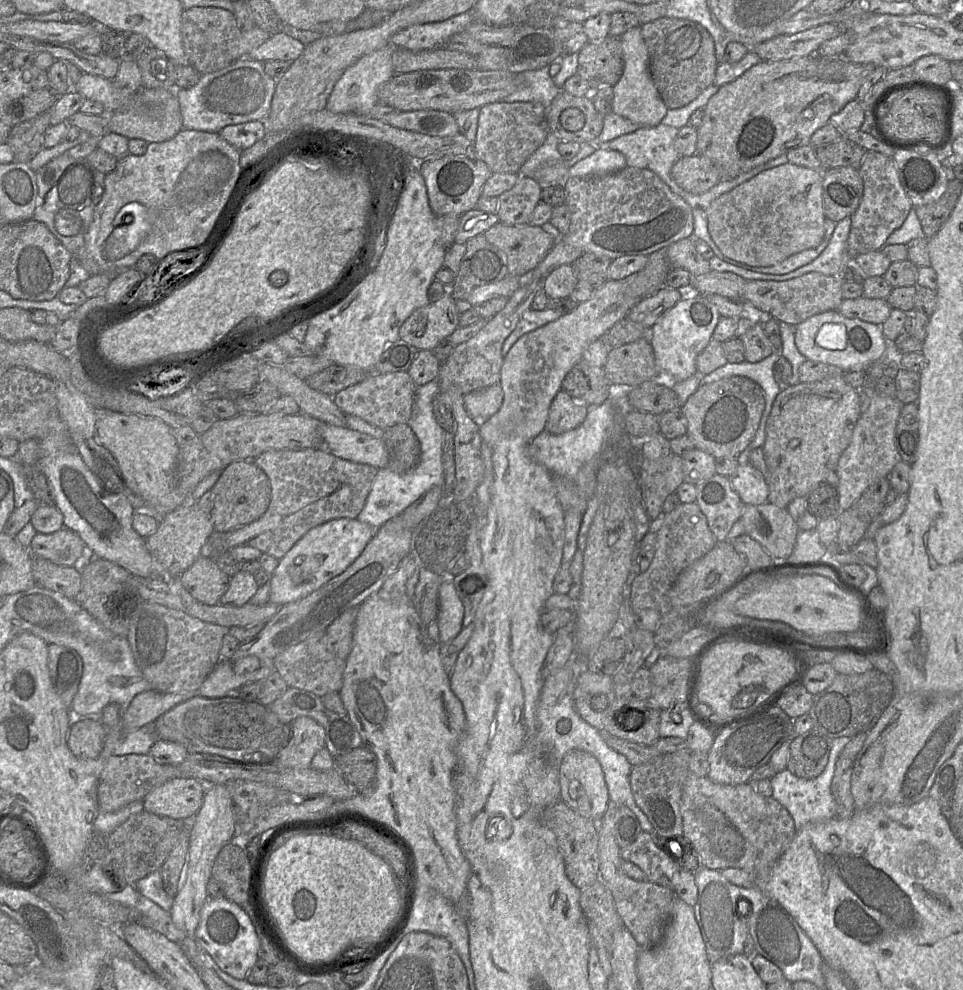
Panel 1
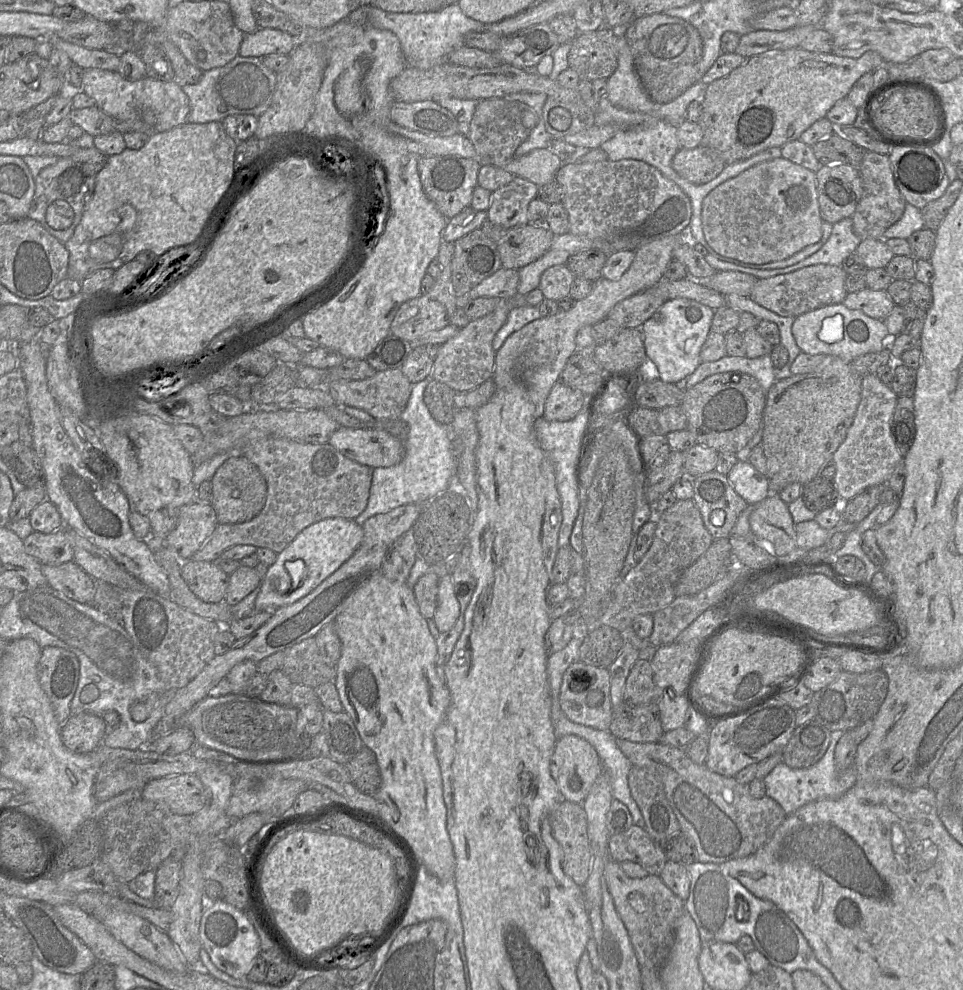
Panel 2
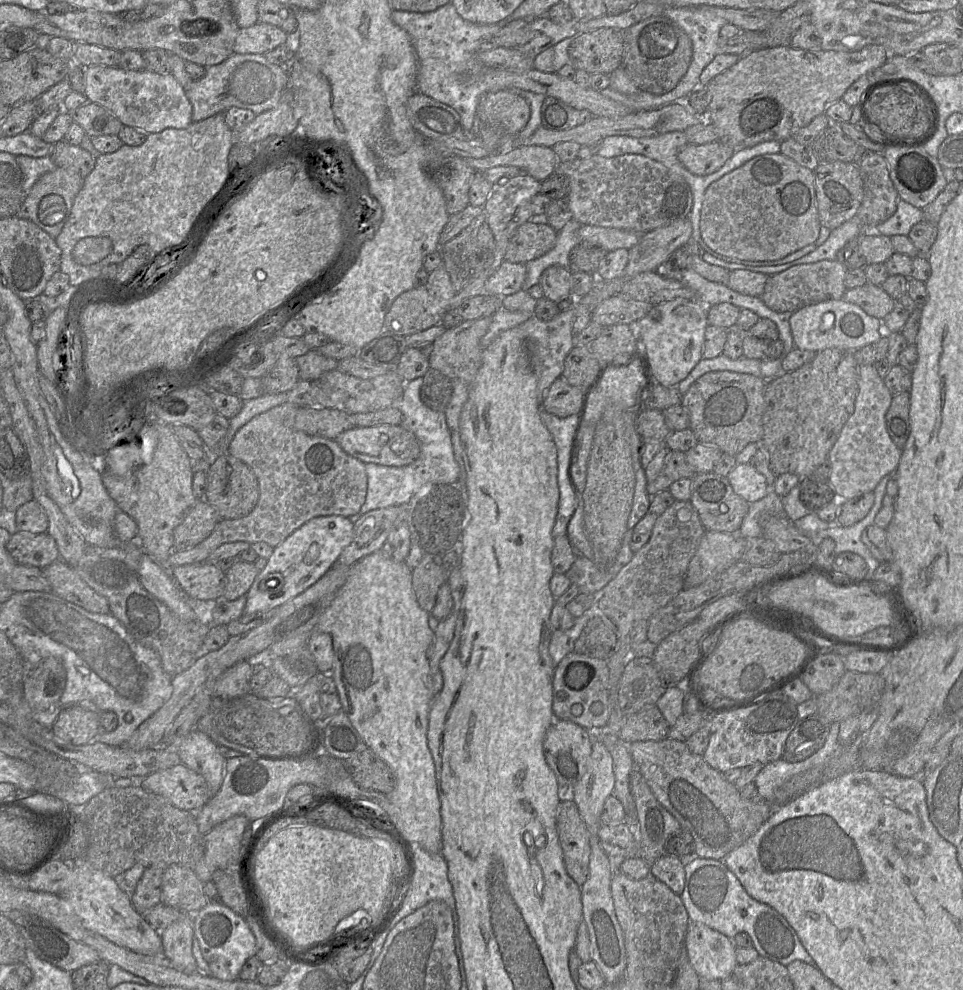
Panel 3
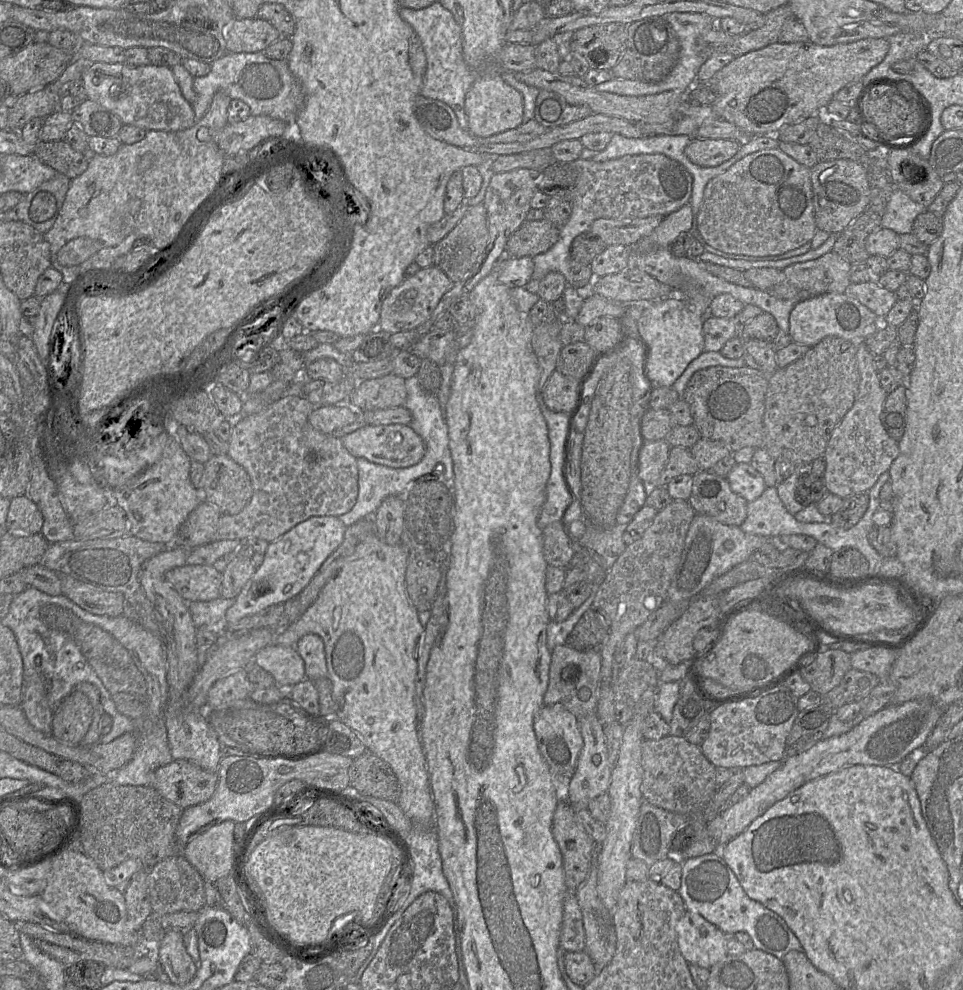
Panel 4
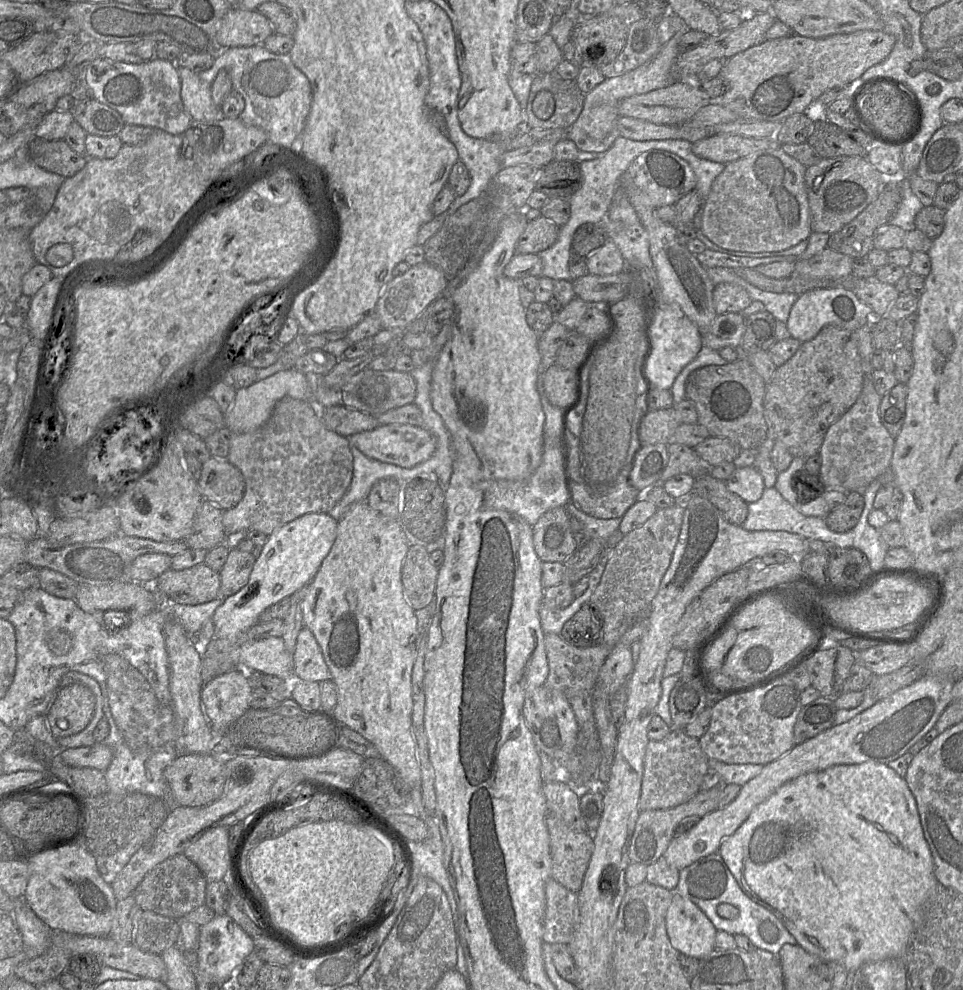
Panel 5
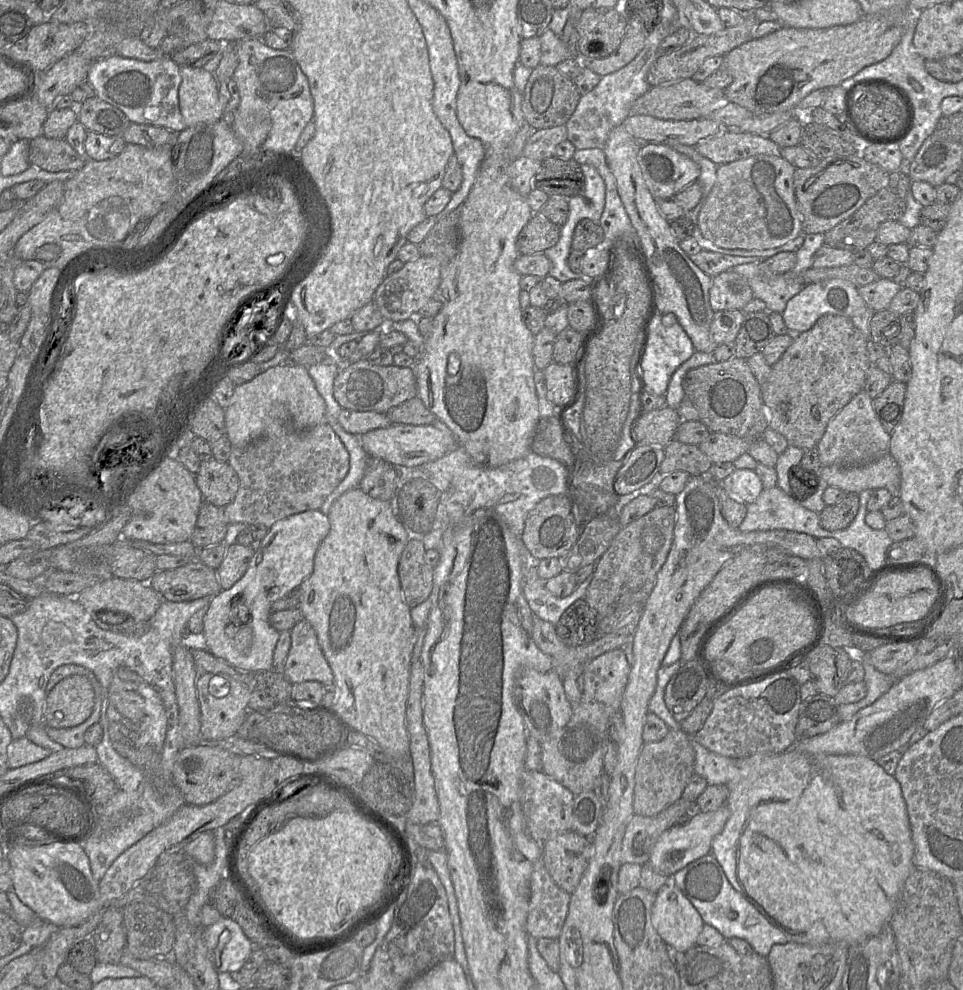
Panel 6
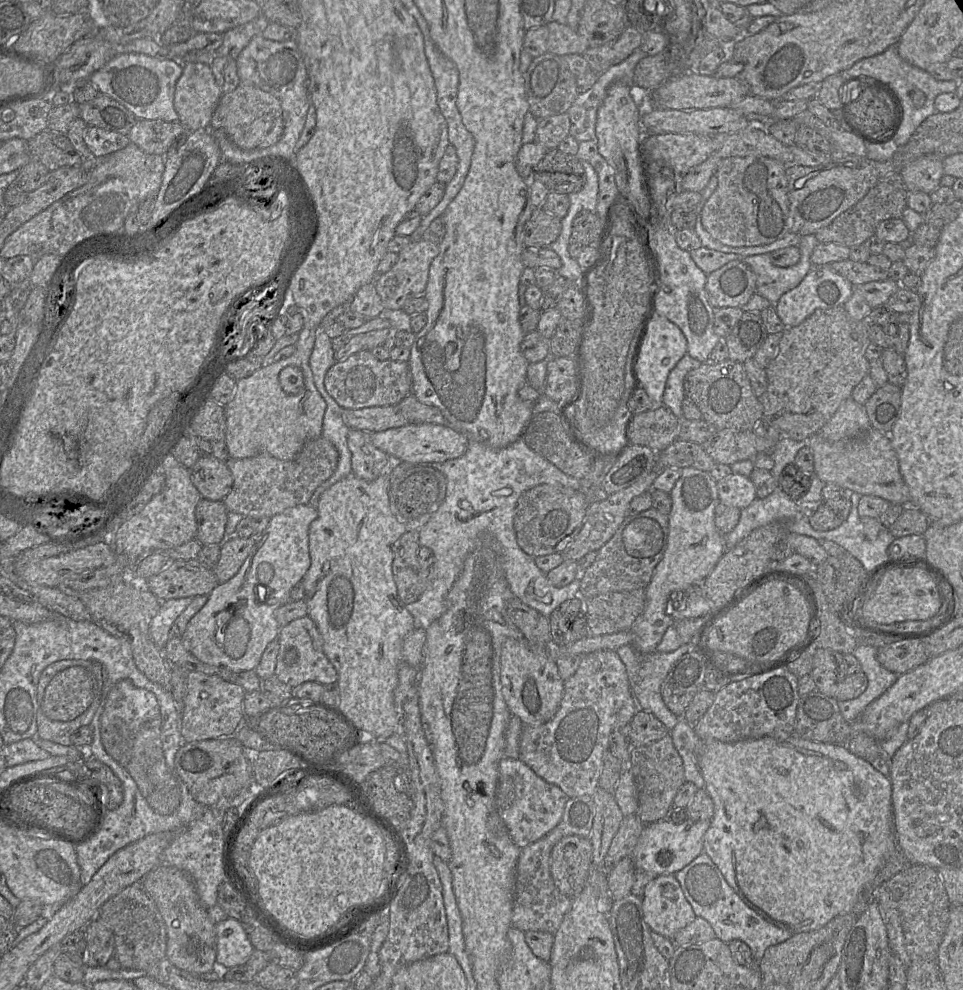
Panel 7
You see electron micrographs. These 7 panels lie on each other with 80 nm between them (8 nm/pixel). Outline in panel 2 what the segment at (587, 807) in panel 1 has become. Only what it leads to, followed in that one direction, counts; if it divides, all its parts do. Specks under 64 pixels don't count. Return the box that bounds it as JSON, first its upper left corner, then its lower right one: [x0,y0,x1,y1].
[550,735,603,804]

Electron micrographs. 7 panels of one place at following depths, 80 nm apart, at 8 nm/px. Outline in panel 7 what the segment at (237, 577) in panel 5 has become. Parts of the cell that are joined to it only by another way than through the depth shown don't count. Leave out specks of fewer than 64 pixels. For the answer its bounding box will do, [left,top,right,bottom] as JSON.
[213,536,254,583]

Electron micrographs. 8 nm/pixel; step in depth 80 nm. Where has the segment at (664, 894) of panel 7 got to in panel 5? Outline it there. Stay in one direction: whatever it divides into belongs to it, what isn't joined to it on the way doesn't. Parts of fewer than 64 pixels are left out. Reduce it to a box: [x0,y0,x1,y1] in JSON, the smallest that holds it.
[666,892,717,960]

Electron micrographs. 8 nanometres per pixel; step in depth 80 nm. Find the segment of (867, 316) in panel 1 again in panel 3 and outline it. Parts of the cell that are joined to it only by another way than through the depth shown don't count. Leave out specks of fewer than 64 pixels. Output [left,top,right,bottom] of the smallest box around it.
[842,283,896,320]

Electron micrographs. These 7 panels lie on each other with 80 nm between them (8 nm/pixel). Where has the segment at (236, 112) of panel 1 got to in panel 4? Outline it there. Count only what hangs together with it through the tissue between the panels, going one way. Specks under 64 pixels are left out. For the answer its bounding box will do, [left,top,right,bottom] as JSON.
[192,52,303,126]

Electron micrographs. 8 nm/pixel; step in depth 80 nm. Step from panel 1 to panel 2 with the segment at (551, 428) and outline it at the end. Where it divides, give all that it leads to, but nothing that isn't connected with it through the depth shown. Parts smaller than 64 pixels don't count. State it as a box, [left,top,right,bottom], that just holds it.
[544,379,587,422]

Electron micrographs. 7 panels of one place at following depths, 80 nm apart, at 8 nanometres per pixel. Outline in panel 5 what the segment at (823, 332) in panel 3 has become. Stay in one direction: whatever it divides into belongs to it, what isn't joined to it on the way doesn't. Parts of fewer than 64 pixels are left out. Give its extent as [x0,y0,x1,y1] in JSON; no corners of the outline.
[786,287,875,343]

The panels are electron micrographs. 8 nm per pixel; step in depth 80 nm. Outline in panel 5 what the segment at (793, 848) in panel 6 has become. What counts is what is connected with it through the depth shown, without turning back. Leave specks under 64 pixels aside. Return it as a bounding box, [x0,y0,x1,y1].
[718,762,938,973]

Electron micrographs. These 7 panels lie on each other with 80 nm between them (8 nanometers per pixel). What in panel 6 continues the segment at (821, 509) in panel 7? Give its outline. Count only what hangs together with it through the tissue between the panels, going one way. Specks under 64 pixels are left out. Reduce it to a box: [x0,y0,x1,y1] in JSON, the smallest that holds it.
[819,493,859,531]

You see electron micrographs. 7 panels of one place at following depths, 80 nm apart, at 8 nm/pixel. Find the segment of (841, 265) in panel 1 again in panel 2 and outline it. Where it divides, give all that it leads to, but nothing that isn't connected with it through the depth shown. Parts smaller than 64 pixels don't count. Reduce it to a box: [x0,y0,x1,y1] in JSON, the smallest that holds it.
[752,217,861,279]

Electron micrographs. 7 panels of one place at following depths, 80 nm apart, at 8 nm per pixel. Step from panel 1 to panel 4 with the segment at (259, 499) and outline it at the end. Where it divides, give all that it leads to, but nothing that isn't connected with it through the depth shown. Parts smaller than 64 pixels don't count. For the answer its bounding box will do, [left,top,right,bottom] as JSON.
[202,455,253,514]

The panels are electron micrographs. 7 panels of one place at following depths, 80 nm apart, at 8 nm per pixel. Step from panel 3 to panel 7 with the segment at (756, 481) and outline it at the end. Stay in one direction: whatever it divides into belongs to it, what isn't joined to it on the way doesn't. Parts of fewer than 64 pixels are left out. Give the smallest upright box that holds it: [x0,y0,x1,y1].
[717,474,756,509]

